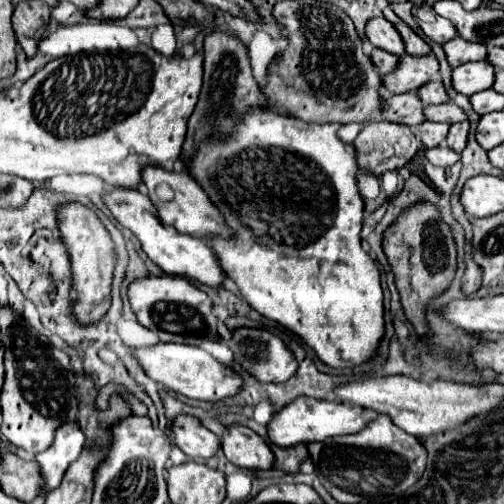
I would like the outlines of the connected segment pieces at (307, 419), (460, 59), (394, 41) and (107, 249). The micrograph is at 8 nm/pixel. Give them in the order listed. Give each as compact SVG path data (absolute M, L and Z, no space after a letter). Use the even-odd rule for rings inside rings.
M298 397L288 403L276 417L268 423L268 439L276 447L294 447L298 443L312 443L312 441L326 441L338 435L350 435L364 429L366 421L360 417L360 407L350 403L336 403L336 401L322 401L312 397Z
M454 37L452 41L444 43L442 47L444 47L448 63L452 67L458 67L458 65L468 63L468 61L484 61L488 55L488 49L482 43L468 43L460 37Z
M374 17L368 21L366 35L374 47L384 51L392 51L392 55L404 55L404 41L400 39L396 27L386 17ZM394 45L394 47L390 47Z
M66 201L56 207L58 231L66 251L70 255L70 269L72 269L72 315L78 323L90 325L100 321L110 305L112 305L112 277L116 267L116 245L98 219L96 211L88 205L78 201Z

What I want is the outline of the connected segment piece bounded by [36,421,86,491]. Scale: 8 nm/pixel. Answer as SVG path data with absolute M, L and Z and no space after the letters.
M68 421L62 423L56 429L54 443L40 455L36 455L36 461L40 463L42 475L44 475L44 485L46 491L52 491L60 485L60 479L68 465L78 459L82 447L84 447L84 433L80 429L78 421Z

